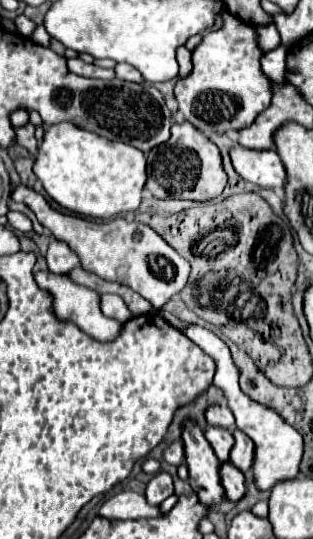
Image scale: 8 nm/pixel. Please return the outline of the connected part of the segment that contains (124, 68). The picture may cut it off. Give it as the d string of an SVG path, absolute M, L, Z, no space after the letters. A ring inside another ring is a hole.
M116 64L114 70L116 70L116 78L120 78L120 80L126 80L126 82L138 82L138 84L144 82L142 74L140 74L134 66L130 66L130 64Z

